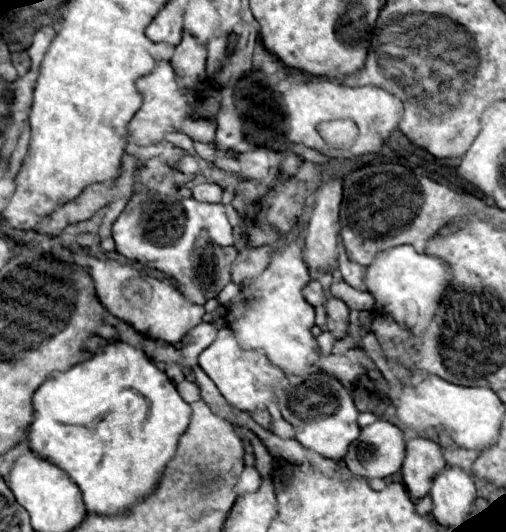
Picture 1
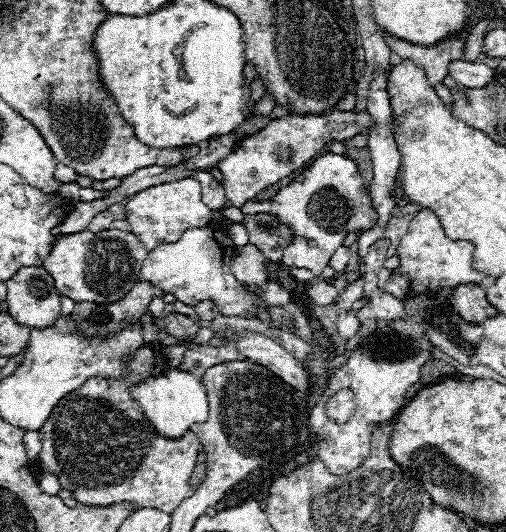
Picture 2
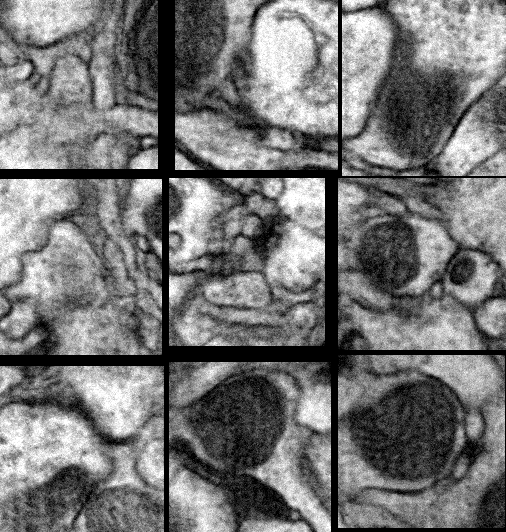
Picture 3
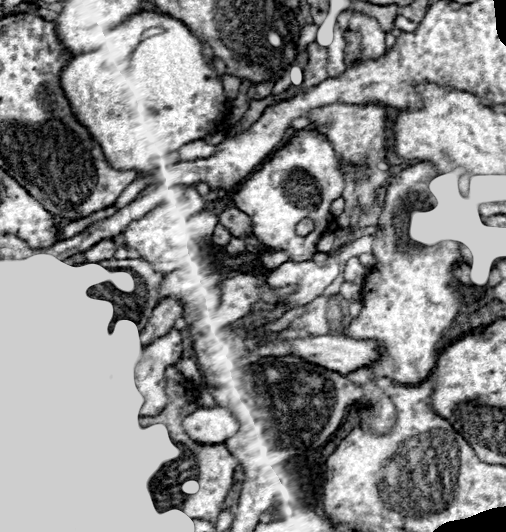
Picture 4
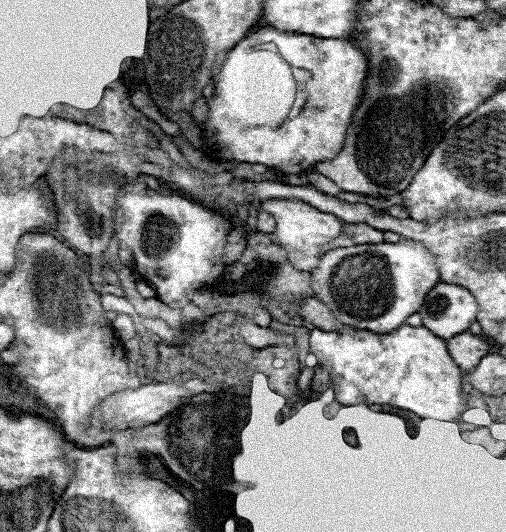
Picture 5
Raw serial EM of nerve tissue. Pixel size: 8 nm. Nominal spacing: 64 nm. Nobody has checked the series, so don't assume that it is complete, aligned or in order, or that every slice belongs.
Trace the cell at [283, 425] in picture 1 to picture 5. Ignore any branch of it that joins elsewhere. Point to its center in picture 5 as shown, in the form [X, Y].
[358, 234]

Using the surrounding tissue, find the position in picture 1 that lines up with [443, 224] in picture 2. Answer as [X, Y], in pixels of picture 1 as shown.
[130, 116]

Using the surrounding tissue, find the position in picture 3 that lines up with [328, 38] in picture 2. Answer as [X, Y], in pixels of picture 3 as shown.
[150, 32]

